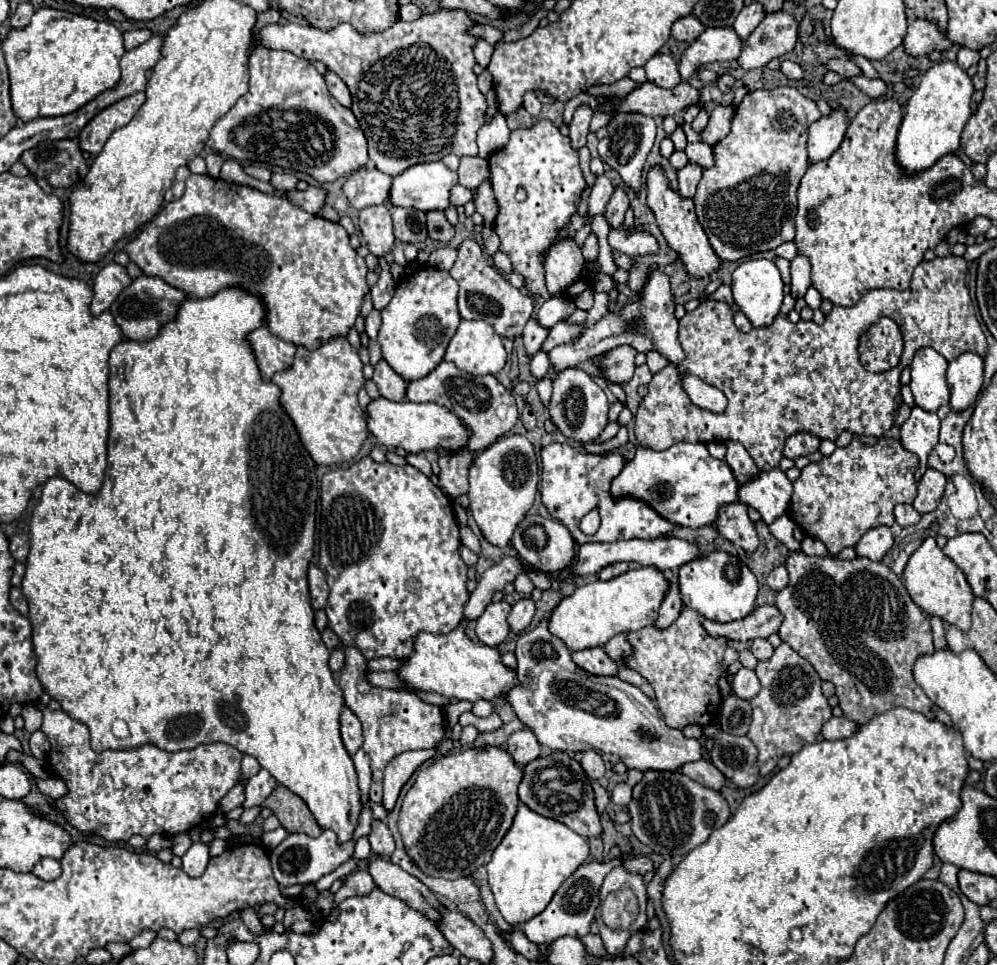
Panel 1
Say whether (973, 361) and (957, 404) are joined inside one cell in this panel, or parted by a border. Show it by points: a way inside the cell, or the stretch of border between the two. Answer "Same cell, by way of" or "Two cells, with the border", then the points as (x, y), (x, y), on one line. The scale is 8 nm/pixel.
Same cell, by way of (970, 394)

